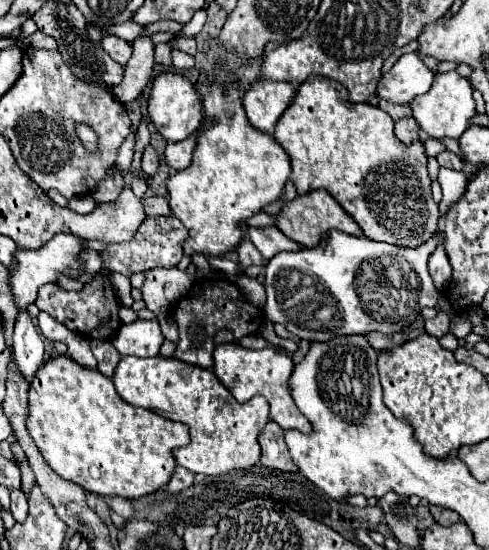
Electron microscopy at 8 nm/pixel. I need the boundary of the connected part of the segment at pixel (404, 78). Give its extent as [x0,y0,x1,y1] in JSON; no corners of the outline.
[378,53,434,103]

